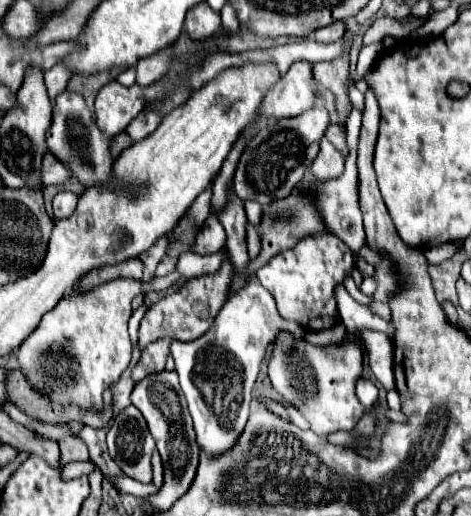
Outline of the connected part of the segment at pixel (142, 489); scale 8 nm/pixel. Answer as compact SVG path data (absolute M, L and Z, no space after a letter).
M123 473L115 478L109 478L106 474L103 474L103 477L107 478L119 492L128 493L139 498L146 498L158 491L158 488L152 483L142 484Z

